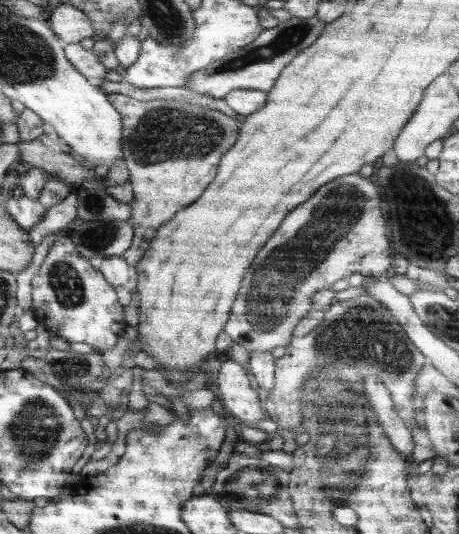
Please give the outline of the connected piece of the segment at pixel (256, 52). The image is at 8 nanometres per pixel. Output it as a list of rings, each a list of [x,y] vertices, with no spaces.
[[[317,16],[309,19],[294,17],[289,20],[280,19],[276,27],[264,29],[250,44],[243,46],[237,52],[228,53],[216,62],[192,73],[183,87],[214,99],[223,99],[228,92],[235,90],[256,89],[267,93],[287,64],[320,36],[325,26],[326,24]]]

